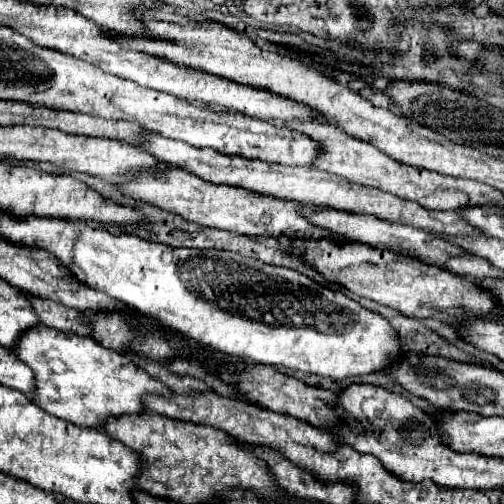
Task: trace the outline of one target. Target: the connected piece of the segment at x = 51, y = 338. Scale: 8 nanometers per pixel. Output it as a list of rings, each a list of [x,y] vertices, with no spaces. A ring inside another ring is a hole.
[[[42,324],[34,330],[26,330],[26,334],[18,338],[18,350],[12,350],[12,354],[34,372],[32,400],[36,406],[76,426],[102,428],[110,414],[144,412],[142,396],[148,392],[170,396],[168,386],[152,378],[144,368],[138,368],[132,360],[126,360],[122,354],[100,346],[92,338],[50,330]]]

